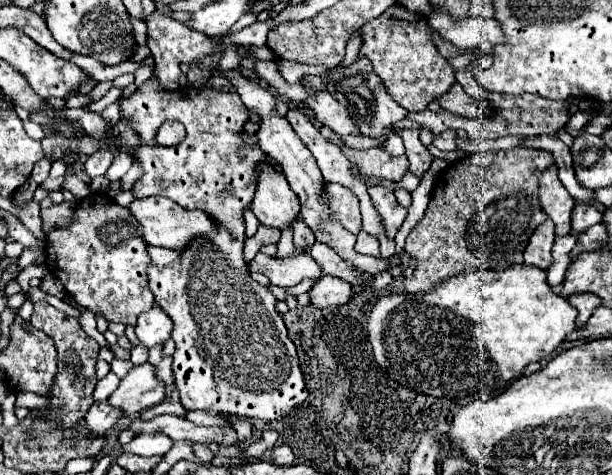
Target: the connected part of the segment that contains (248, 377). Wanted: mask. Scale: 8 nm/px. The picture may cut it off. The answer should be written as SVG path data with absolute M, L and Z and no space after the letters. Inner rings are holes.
M150 77L136 93L132 93L130 97L120 97L120 119L126 119L130 123L130 127L138 133L140 137L140 145L134 151L134 159L138 159L138 163L142 165L142 175L136 179L132 193L136 199L144 199L144 197L152 197L152 195L162 195L172 199L174 203L178 203L180 207L186 209L200 209L206 211L210 215L214 215L220 223L218 223L218 231L214 231L214 235L206 235L206 239L196 239L194 243L190 243L190 247L184 247L180 253L180 259L168 265L158 267L156 263L150 263L148 267L148 279L150 279L150 289L154 293L156 303L168 313L168 317L174 321L174 329L172 329L172 339L176 341L176 351L174 351L174 363L172 363L172 371L174 371L174 379L178 385L178 393L180 393L180 403L184 405L184 409L200 409L200 411L208 411L208 413L220 413L220 415L230 415L230 417L258 417L264 421L270 419L278 419L282 415L286 415L292 407L300 405L306 397L308 391L304 387L304 377L298 365L298 355L296 355L296 347L294 343L288 339L288 331L286 325L280 317L280 313L276 311L276 297L270 293L268 287L262 287L260 283L256 283L250 277L248 265L244 261L244 241L246 241L246 233L244 233L244 211L250 207L254 191L256 191L256 181L258 181L258 171L262 163L274 163L264 151L258 151L258 141L254 137L242 137L244 133L244 123L248 121L248 111L242 107L242 101L238 99L238 93L230 93L224 89L182 89L182 91L166 91L164 87L158 87L158 83L154 83L154 77ZM164 121L180 121L186 127L186 139L178 145L172 147L162 147L156 143L156 133L160 129L160 125Z

